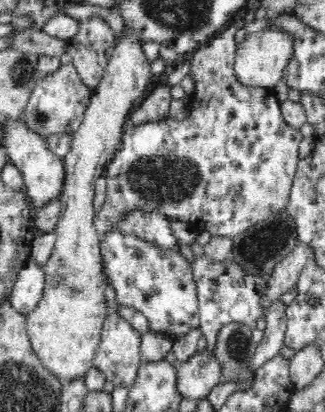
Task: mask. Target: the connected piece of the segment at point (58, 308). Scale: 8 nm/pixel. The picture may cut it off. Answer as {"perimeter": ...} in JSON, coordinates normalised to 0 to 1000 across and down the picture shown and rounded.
{"perimeter":[[[378,70],[375,100],[348,112],[348,131],[332,143],[323,184],[298,216],[280,231],[274,257],[258,289],[237,318],[225,320],[215,364],[191,381],[200,434],[188,459],[188,512],[169,551],[175,580],[151,633],[129,648],[138,660],[135,704],[108,750],[80,765],[80,803],[89,811],[102,854],[120,864],[138,891],[151,893],[182,922],[200,927],[225,917],[258,913],[265,900],[286,891],[286,871],[302,837],[311,833],[311,806],[335,765],[332,721],[323,711],[323,672],[308,612],[311,570],[295,561],[286,541],[286,478],[292,478],[292,439],[317,425],[320,405],[366,362],[382,313],[397,303],[397,269],[465,199],[471,180],[462,150],[440,129],[437,109],[418,90],[394,85],[400,75]]]}

